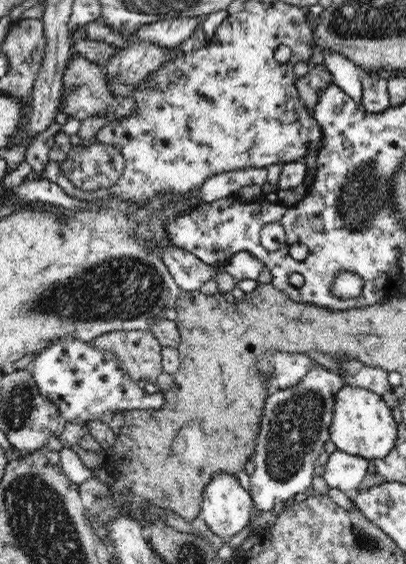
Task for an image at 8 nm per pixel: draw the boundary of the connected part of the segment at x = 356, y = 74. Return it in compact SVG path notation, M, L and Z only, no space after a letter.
M323 53L326 70L331 74L332 84L345 95L352 97L360 107L363 71L352 61L338 53Z

